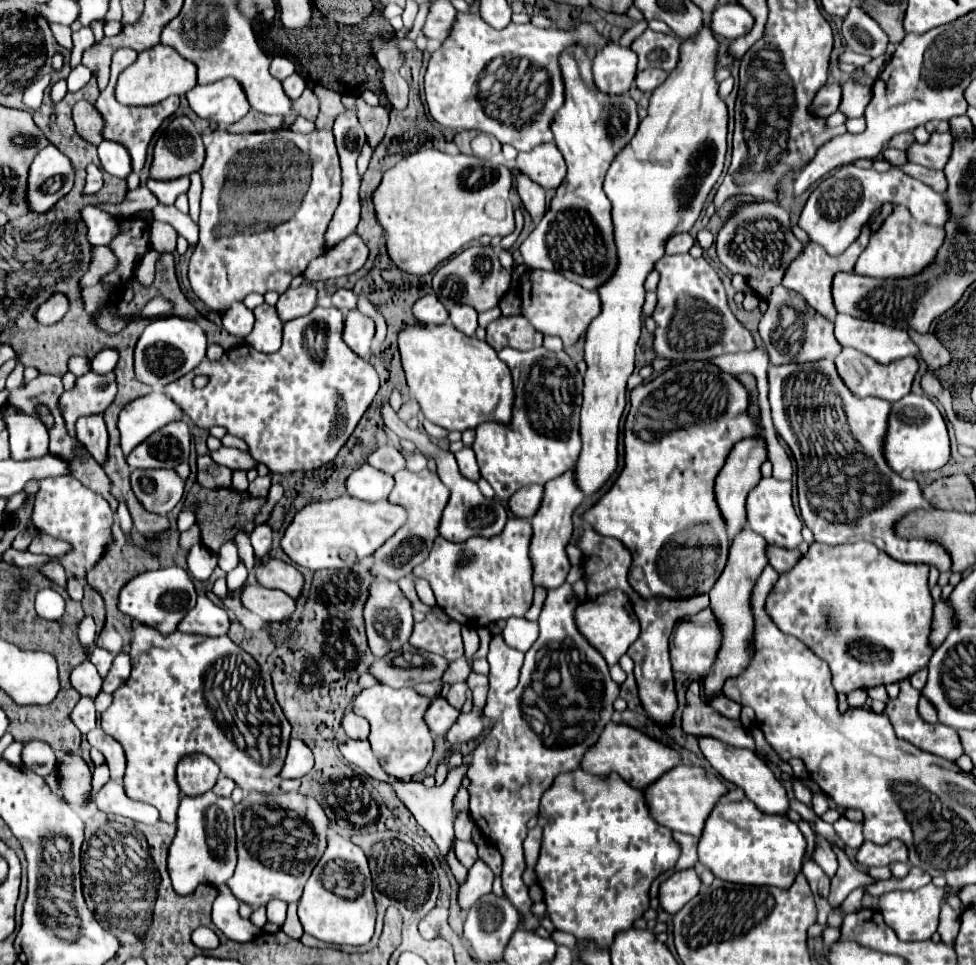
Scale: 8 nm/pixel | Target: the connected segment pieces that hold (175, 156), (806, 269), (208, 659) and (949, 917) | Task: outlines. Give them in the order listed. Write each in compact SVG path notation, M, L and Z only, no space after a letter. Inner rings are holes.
M182 115L176 117L166 131L160 133L154 147L154 161L150 167L150 177L160 181L178 179L200 171L204 163L204 143L202 135L194 123Z
M876 209L876 211L872 213L872 219L864 225L864 231L860 233L860 239L858 239L856 243L852 243L852 245L850 245L842 255L838 255L838 257L830 257L830 255L826 255L826 251L824 251L820 245L808 243L806 249L804 249L804 253L788 267L782 285L784 285L786 289L792 289L792 291L796 291L798 295L802 295L802 297L806 299L806 303L808 303L810 307L814 307L822 317L826 317L828 321L834 321L834 319L836 319L836 307L834 307L834 301L832 301L832 279L834 279L834 275L836 275L838 271L852 271L852 269L854 269L860 253L862 253L862 251L866 249L866 245L868 245L870 225L872 225L872 221L874 221L878 215L880 215L880 209Z
M136 623L130 647L132 675L126 685L114 691L114 703L102 713L102 729L118 739L126 751L126 795L154 805L160 811L160 819L166 823L176 821L182 797L176 782L176 763L184 755L210 755L210 759L220 765L220 771L244 791L272 793L272 789L276 789L274 777L282 769L280 759L268 763L268 767L264 767L264 763L252 763L252 759L220 731L220 723L212 719L212 711L208 711L208 703L204 703L204 671L208 671L220 655L240 655L248 665L254 661L232 643L228 635L204 637L184 635L180 631L160 635L154 627Z
M946 897L942 899L942 909L940 909L940 925L938 925L938 933L942 937L944 943L954 943L956 935L958 935L958 915L954 913L954 909L946 903Z

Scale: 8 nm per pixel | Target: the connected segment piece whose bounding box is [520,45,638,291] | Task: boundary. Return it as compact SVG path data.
M578 45L568 47L562 57L560 57L560 69L564 75L564 85L566 85L566 103L564 107L556 113L554 123L552 123L552 133L554 133L554 143L564 155L564 161L568 165L568 173L564 183L556 189L556 195L550 203L548 213L542 217L538 227L526 237L526 241L520 245L520 253L524 259L524 265L534 267L534 269L546 269L546 271L556 271L564 275L566 279L582 285L584 289L598 289L602 283L610 279L612 273L612 259L616 259L616 245L614 245L614 231L612 231L612 205L608 197L604 195L602 183L604 175L614 161L616 153L624 149L624 145L634 137L638 129L638 113L636 113L636 103L630 95L606 95L600 93L594 85L592 71L590 71L590 59L584 55L584 51Z

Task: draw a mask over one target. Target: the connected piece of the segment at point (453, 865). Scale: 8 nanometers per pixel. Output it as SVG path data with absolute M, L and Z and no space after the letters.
M452 841L452 851L448 851L448 867L452 869L452 873L454 873L454 877L456 877L458 883L462 883L466 879L468 869L456 859L456 855L454 855L454 841Z

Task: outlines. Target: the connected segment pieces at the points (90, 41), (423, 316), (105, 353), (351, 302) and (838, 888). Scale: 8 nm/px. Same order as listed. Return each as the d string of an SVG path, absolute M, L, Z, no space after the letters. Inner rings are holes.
M82 27L80 31L76 31L72 35L74 39L74 47L72 47L72 59L70 59L70 65L76 67L80 63L80 57L82 57L82 51L92 47L94 45L94 33L90 27Z
M424 295L412 307L412 315L422 325L442 325L448 319L448 311L436 299L436 295Z
M102 349L94 359L92 359L92 371L104 375L114 369L118 363L118 351L116 349Z
M340 289L332 295L332 303L340 309L340 311L350 311L350 309L356 309L356 293L354 291L348 291L348 289Z
M833 846L832 849L836 851L836 855L838 855L840 867L838 867L836 875L832 877L832 889L830 889L828 901L830 901L832 907L838 907L838 905L848 897L848 893L850 893L852 889L862 887L862 885L866 885L866 883L874 883L876 879L872 879L870 875L862 873L854 863L850 863L850 859L846 857L846 853L844 853L842 849L838 849L836 846Z

